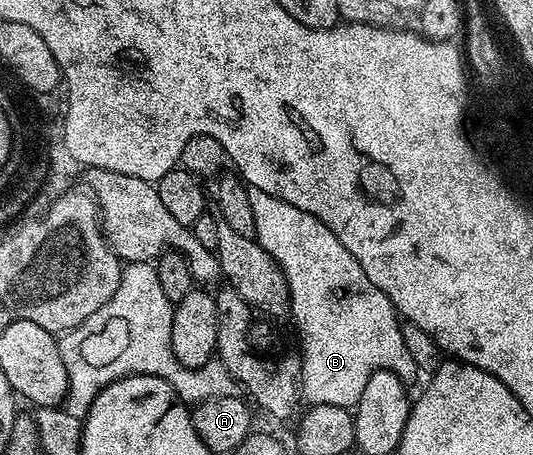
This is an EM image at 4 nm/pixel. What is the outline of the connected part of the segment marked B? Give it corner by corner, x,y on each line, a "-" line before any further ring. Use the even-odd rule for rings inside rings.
249,187
249,196
255,213
255,239
281,267
289,285
291,318
301,338
300,398
309,405
322,403
353,409
371,373
393,371
403,380
412,380
418,369
415,361
411,361
411,353
407,353
407,345
403,345
402,320
383,289
371,285
371,277
363,273
363,265
343,249
343,241
339,241
323,221
279,197
271,197
271,193

